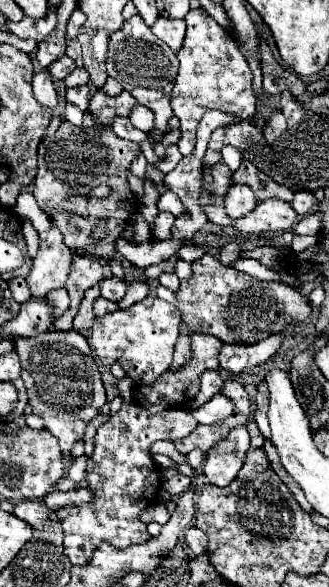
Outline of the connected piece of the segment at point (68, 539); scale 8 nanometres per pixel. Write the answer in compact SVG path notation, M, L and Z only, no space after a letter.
M123 402L121 410L105 424L97 428L95 434L95 450L87 460L87 482L93 492L93 500L81 506L67 504L57 510L59 522L63 524L63 546L71 564L83 566L91 560L95 548L101 542L107 542L119 550L143 544L151 538L147 532L147 524L139 518L139 514L157 500L157 492L161 488L161 472L155 466L149 448L157 440L179 440L191 434L197 428L197 420L189 410L169 408L159 414L151 414L145 408L139 408L135 402Z

